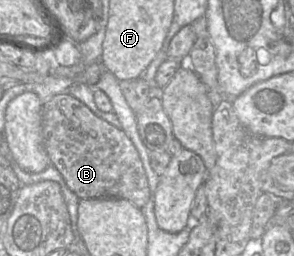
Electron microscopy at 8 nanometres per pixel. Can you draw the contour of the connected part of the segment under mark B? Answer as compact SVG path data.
M69 93L55 95L43 105L41 127L44 147L52 165L58 169L68 188L79 199L116 197L126 199L141 209L152 197L142 161L124 131L97 117Z

